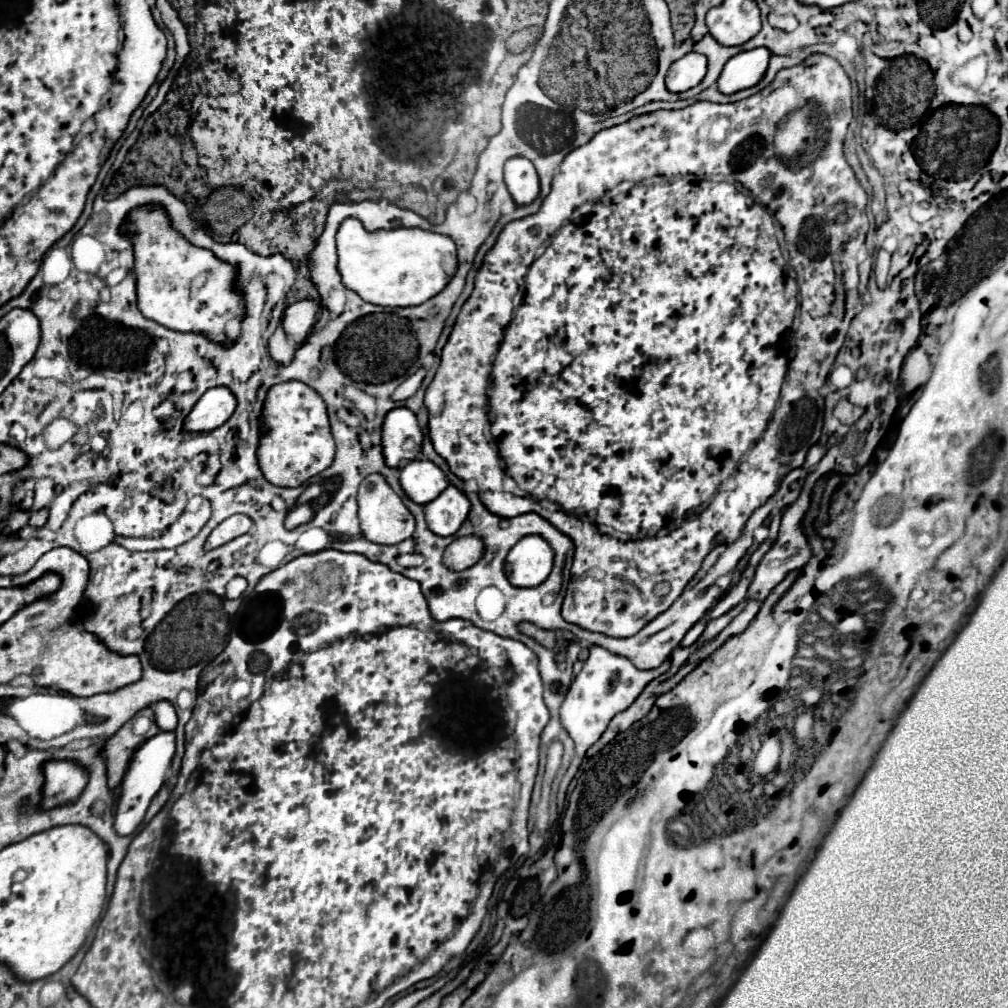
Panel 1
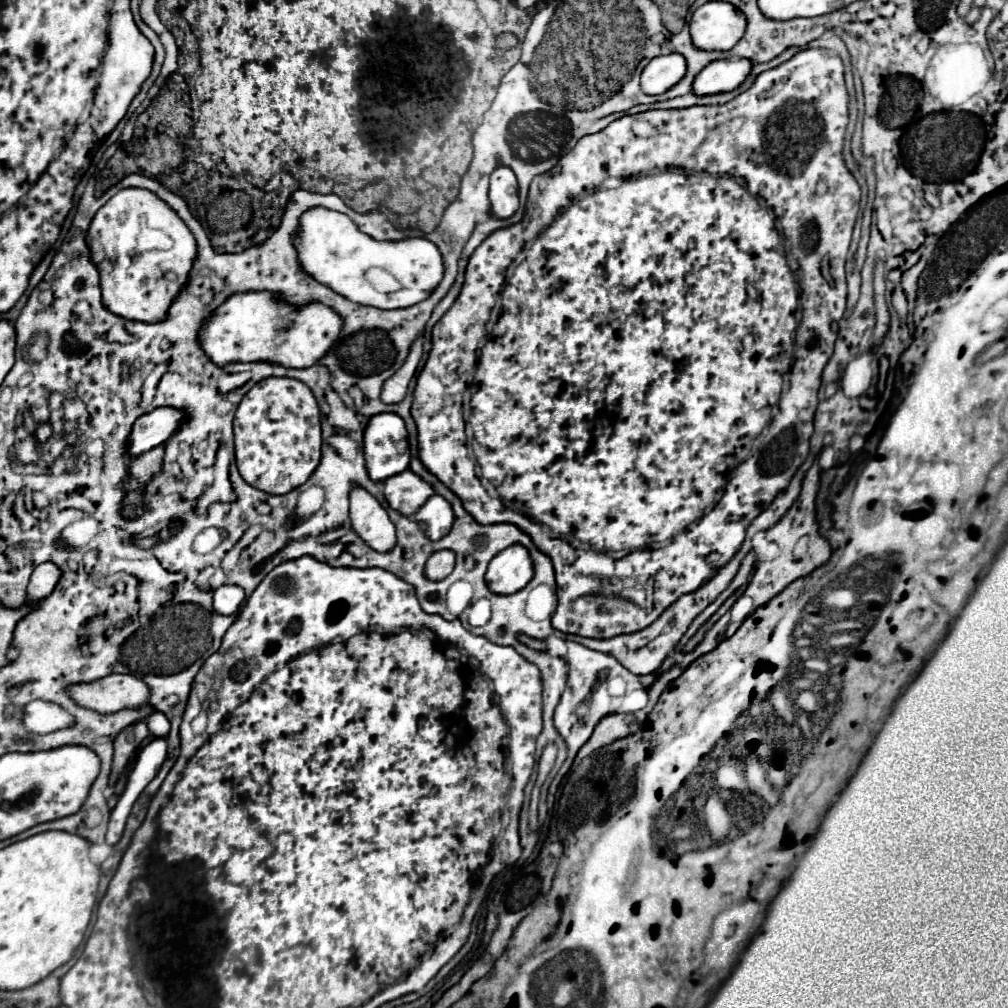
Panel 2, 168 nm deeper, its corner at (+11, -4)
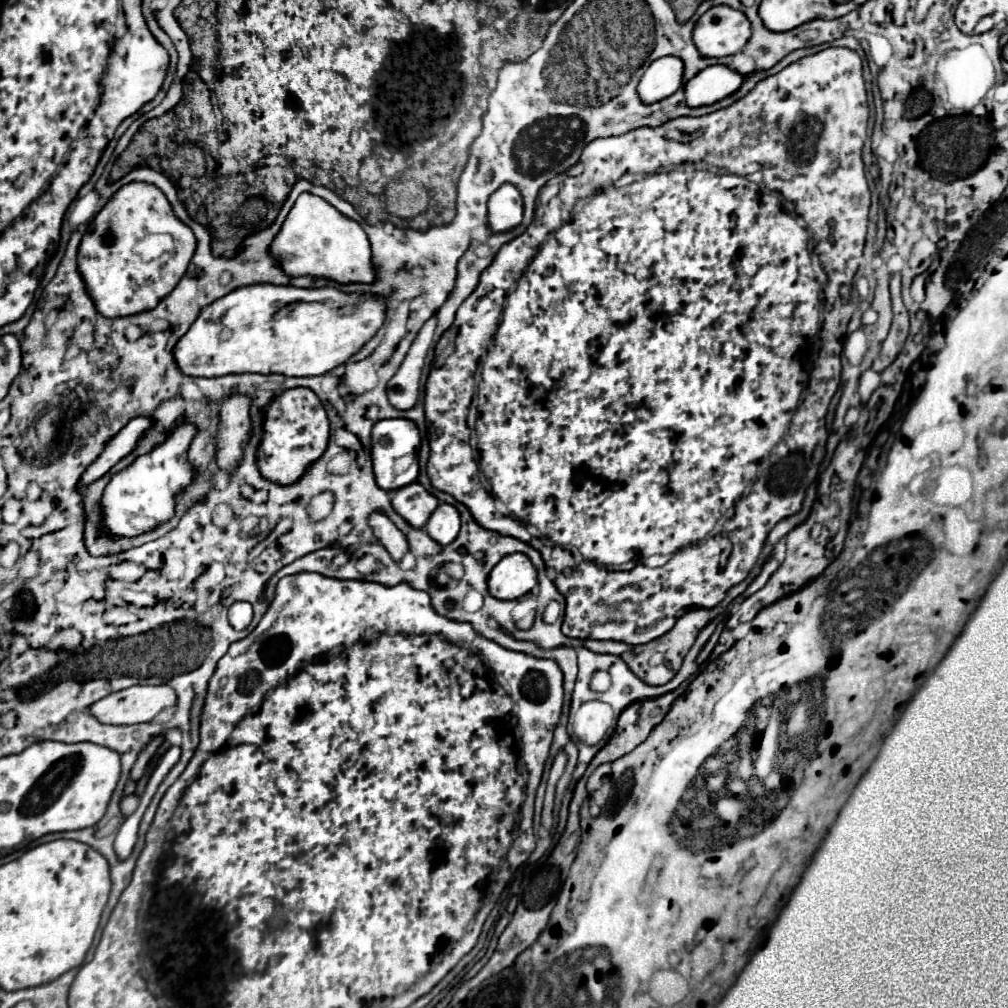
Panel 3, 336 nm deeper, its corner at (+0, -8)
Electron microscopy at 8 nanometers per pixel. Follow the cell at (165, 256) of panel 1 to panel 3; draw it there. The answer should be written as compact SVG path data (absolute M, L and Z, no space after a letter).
M131 182L115 192L107 206L89 222L77 258L79 272L87 284L95 308L107 318L119 318L153 310L165 296L169 296L169 292L173 292L173 288L179 284L181 276L185 276L185 268L189 268L189 260L193 258L195 250L197 238L193 236L193 230L173 216L173 208L165 194L157 186Z

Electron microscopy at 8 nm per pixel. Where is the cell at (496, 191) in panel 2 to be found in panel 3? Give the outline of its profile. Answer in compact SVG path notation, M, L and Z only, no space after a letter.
M503 184L487 202L489 228L493 232L505 232L521 224L523 220L523 196L513 184Z

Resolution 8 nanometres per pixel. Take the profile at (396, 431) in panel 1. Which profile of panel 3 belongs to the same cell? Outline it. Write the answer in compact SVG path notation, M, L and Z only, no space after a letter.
M391 418L391 420L379 420L375 426L373 426L373 436L371 436L371 460L373 460L373 470L375 470L375 480L377 484L391 492L391 490L397 490L401 486L407 486L411 482L417 480L417 474L419 474L419 465L417 462L413 462L405 472L397 474L395 472L395 462L407 454L417 454L419 450L419 444L421 444L421 436L419 436L419 430L415 426L415 422L411 420L405 420L405 418Z

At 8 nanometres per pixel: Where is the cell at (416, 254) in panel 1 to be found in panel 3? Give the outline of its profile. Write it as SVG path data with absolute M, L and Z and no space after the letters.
M301 194L297 198L281 232L271 244L271 252L279 258L289 276L327 278L339 284L373 284L377 278L371 244L363 226L313 194Z

